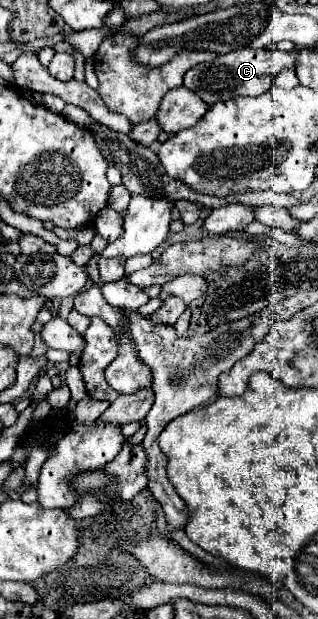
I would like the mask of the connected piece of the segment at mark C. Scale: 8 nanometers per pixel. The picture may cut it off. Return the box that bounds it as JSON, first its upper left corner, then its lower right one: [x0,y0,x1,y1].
[184,49,296,105]

